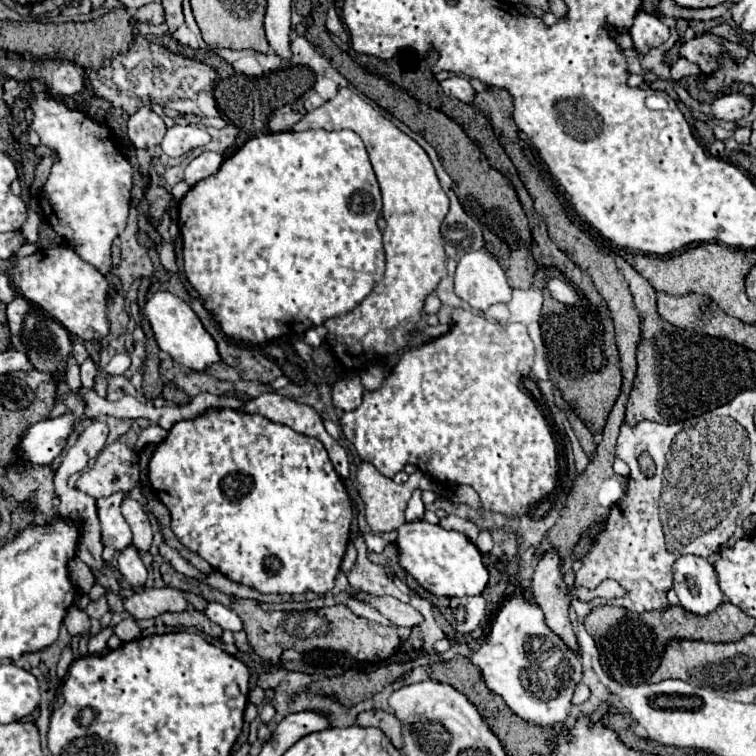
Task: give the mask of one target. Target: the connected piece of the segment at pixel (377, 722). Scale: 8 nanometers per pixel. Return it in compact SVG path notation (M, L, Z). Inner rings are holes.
M368 710L368 712L362 712L358 716L358 724L360 726L374 726L374 728L380 728L388 738L390 742L400 748L402 746L402 734L400 734L400 722L394 714L390 712L382 712L382 710Z

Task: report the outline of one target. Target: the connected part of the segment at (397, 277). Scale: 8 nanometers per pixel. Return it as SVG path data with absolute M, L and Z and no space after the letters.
M340 88L334 100L308 112L292 130L352 130L356 132L370 154L372 168L376 172L382 190L382 214L386 218L384 250L386 250L386 274L384 280L374 286L366 300L346 316L328 318L324 328L328 330L328 342L334 356L346 370L360 370L364 364L396 354L408 346L412 332L416 330L424 300L432 294L440 280L446 276L446 254L440 226L448 214L448 196L444 194L434 166L422 146L398 130L376 108L364 102L350 88Z

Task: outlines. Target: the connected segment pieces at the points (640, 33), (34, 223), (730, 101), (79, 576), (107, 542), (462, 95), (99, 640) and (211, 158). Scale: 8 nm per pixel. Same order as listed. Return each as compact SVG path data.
M638 12L634 18L634 24L630 28L630 36L634 42L634 48L640 56L646 56L652 48L658 48L664 44L670 36L668 28L652 14Z
M30 212L30 214L28 214L28 222L26 222L26 224L22 226L22 230L20 230L26 242L36 242L36 240L38 240L38 222L40 222L38 214Z
M742 94L720 96L712 102L712 116L724 122L738 122L742 116L746 116L752 110L752 106L754 102Z
M72 558L72 562L68 562L68 572L70 572L72 584L82 592L88 592L96 582L92 570L88 566L84 566L84 562L80 562L80 558Z
M116 492L116 494L110 494L108 498L96 500L100 530L104 534L104 546L110 546L118 552L132 544L130 526L126 524L124 516L120 512L120 504L122 504L124 496L126 496L124 492Z
M450 76L450 78L442 80L440 86L442 86L444 94L448 94L452 98L458 98L458 100L462 100L466 104L470 104L474 100L474 94L476 94L474 88L470 86L470 82L466 78L462 78L462 76Z
M104 628L104 630L100 630L98 634L92 634L90 638L88 638L88 652L90 654L100 654L100 652L104 652L104 648L106 648L106 640L112 636L112 628Z
M202 152L200 156L196 156L196 158L186 166L184 180L188 182L188 186L194 186L198 180L216 174L222 162L224 162L224 158L222 158L220 154L216 154L216 152Z

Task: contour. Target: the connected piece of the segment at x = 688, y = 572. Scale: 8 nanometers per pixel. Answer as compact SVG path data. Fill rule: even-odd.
M680 556L674 564L674 592L680 606L692 614L706 616L724 602L724 594L718 586L714 566L700 556Z

